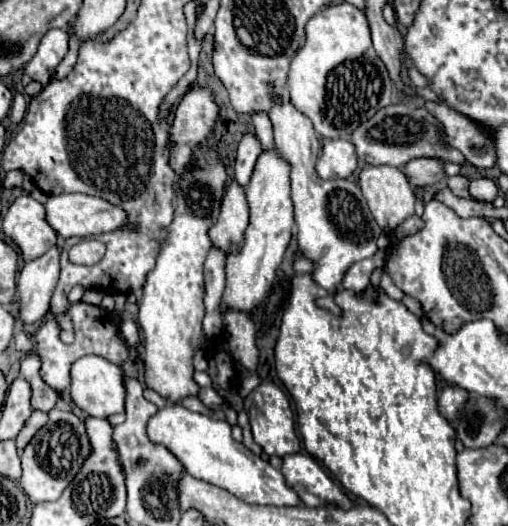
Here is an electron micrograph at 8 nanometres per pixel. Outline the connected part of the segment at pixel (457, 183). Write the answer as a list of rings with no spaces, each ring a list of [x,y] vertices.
[[[455,175],[455,177],[447,177],[447,187],[457,195],[457,197],[469,197],[469,179],[463,175]]]

